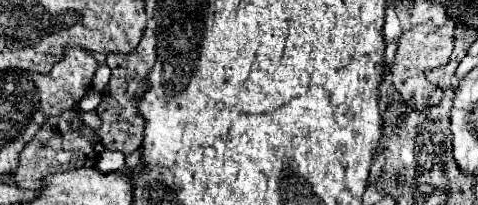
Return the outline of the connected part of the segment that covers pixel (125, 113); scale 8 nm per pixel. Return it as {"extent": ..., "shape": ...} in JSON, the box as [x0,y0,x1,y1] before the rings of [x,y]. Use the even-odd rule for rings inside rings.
{"extent":[93,28,155,156],"shape":[[[151,28],[145,30],[143,40],[139,46],[129,54],[107,54],[107,64],[111,66],[111,80],[107,88],[101,94],[101,104],[97,108],[97,116],[101,118],[101,126],[93,130],[95,138],[103,144],[105,150],[117,150],[125,156],[133,154],[143,140],[143,120],[137,112],[137,98],[143,94],[143,88],[147,86],[147,72],[151,70],[155,62],[155,32]]]}

